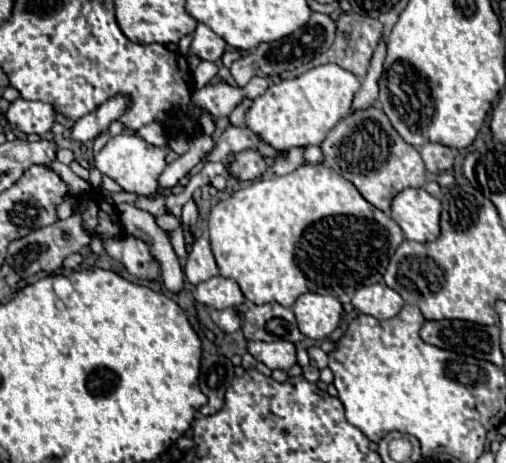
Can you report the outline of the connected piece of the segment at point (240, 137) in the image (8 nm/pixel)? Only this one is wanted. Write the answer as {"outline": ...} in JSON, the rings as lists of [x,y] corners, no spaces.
{"outline":[[[229,124],[221,136],[219,142],[215,146],[215,150],[211,151],[205,158],[203,158],[195,167],[193,167],[188,175],[193,176],[199,173],[208,162],[222,162],[228,161],[229,152],[241,152],[245,148],[255,148],[265,156],[275,156],[275,150],[271,150],[263,140],[259,140],[257,134],[253,134],[249,128],[237,128],[233,124]]]}

